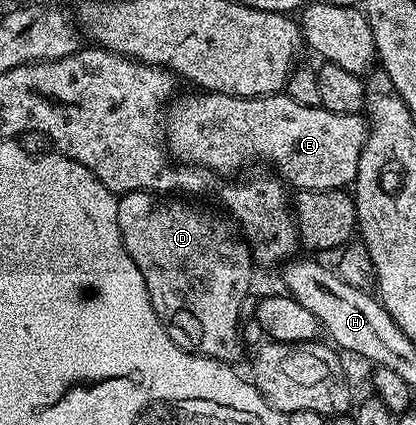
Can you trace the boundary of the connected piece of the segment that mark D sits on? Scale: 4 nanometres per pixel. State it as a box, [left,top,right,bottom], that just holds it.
[117,191,251,365]

